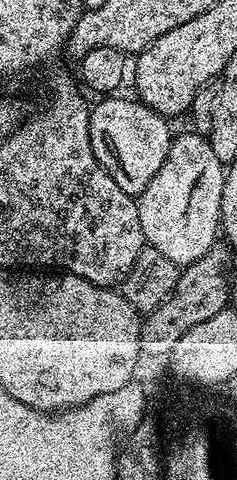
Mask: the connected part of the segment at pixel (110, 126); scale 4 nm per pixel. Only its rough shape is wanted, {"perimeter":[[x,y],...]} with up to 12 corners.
{"perimeter":[[110,94],[90,110],[96,162],[139,197],[168,156],[167,117]]}

